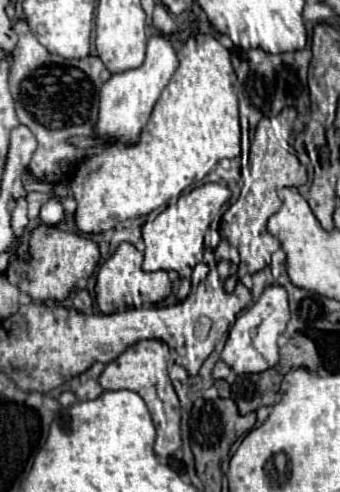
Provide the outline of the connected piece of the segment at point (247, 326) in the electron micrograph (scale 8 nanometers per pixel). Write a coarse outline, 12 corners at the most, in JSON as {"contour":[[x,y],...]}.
{"contour":[[280,285],[264,289],[230,329],[222,351],[234,373],[278,363],[290,319]]}

